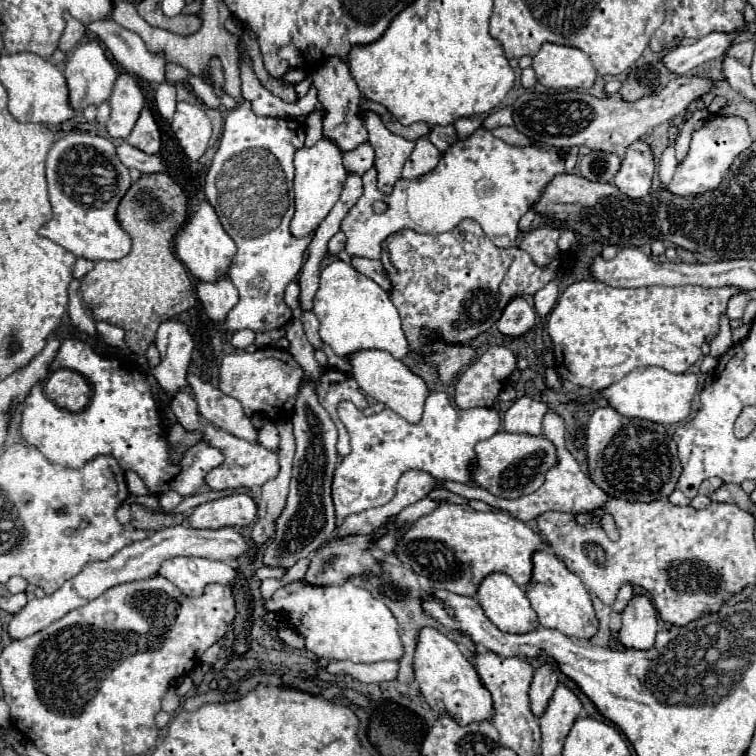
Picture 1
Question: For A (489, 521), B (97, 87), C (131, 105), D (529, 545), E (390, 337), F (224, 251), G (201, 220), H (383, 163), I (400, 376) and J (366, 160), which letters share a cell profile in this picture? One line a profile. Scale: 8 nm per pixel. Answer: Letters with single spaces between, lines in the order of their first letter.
A D
B
C
E
F G
H
I
J

